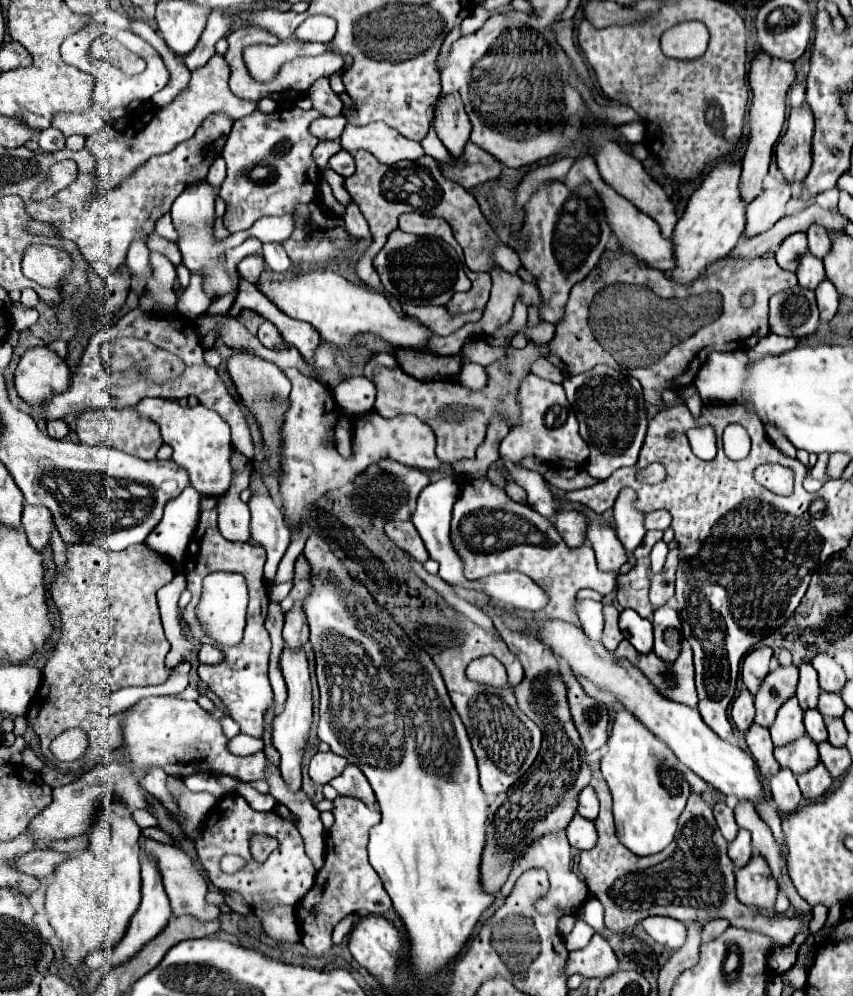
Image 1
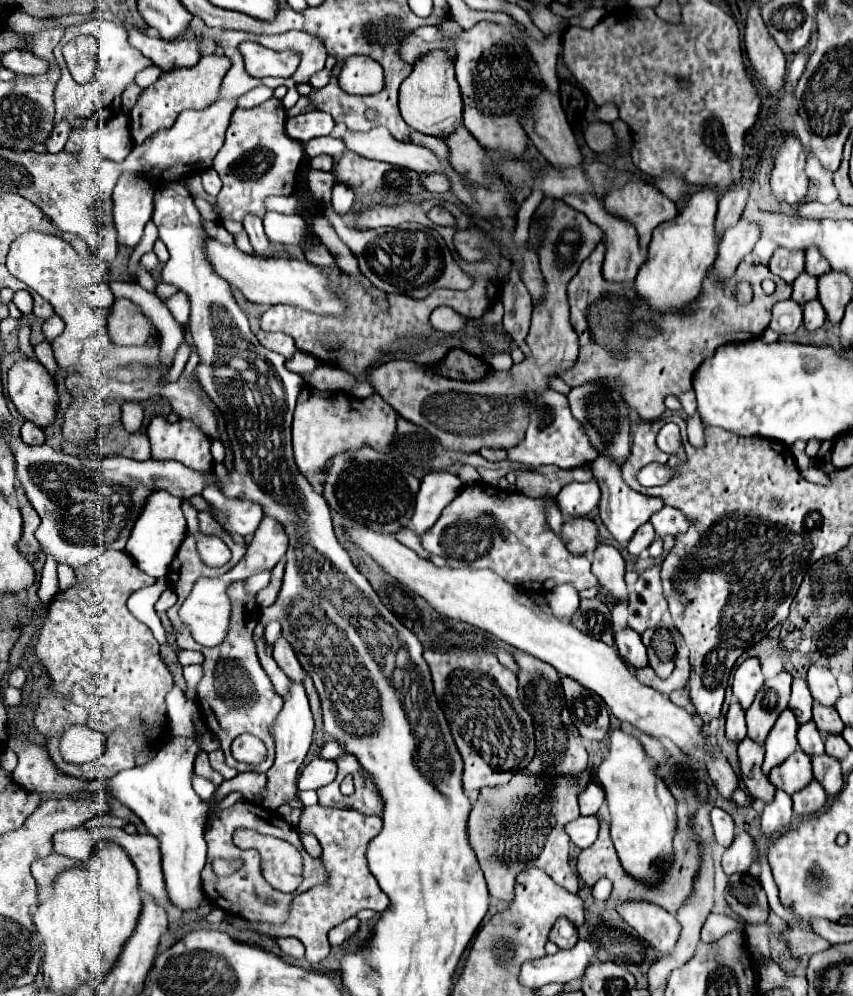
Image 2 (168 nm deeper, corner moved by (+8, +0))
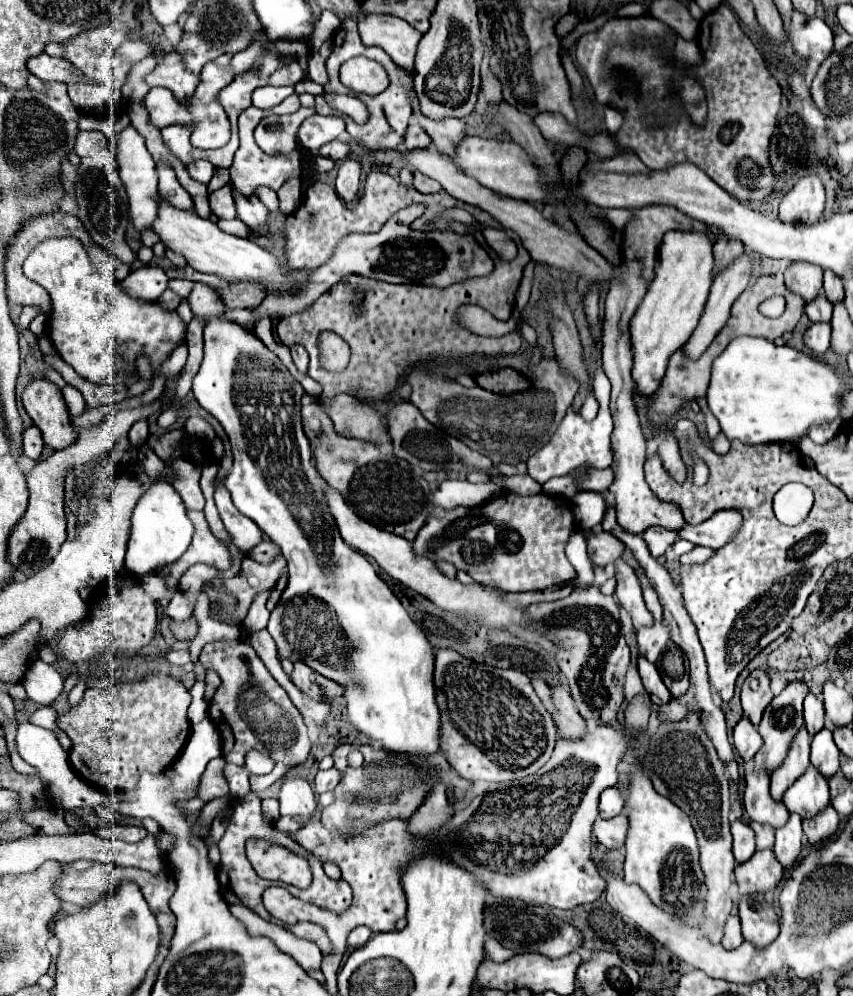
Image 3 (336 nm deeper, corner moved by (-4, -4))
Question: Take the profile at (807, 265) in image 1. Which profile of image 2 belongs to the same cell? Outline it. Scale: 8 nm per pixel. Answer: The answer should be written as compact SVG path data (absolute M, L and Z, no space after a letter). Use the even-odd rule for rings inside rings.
M802 273L796 281L794 281L794 293L792 293L792 299L798 303L798 305L806 305L808 301L816 299L818 297L818 279L808 275L808 273Z

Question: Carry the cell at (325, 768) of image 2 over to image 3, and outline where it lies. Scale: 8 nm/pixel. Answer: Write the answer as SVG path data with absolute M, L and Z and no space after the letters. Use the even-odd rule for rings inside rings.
M332 767L328 771L318 771L316 781L314 781L314 791L318 795L326 793L326 791L332 791L340 783L340 779L342 779L342 773L336 767Z

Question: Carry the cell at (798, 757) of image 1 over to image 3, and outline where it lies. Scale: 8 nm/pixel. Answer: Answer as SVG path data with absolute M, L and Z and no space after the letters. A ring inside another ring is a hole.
M810 765L784 793L784 805L790 813L798 813L800 817L814 817L830 803L828 781L826 777Z

